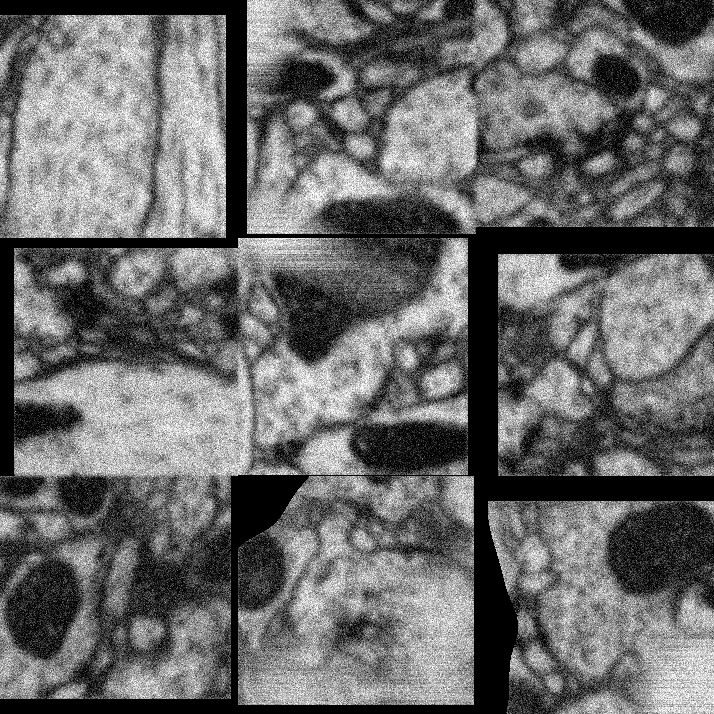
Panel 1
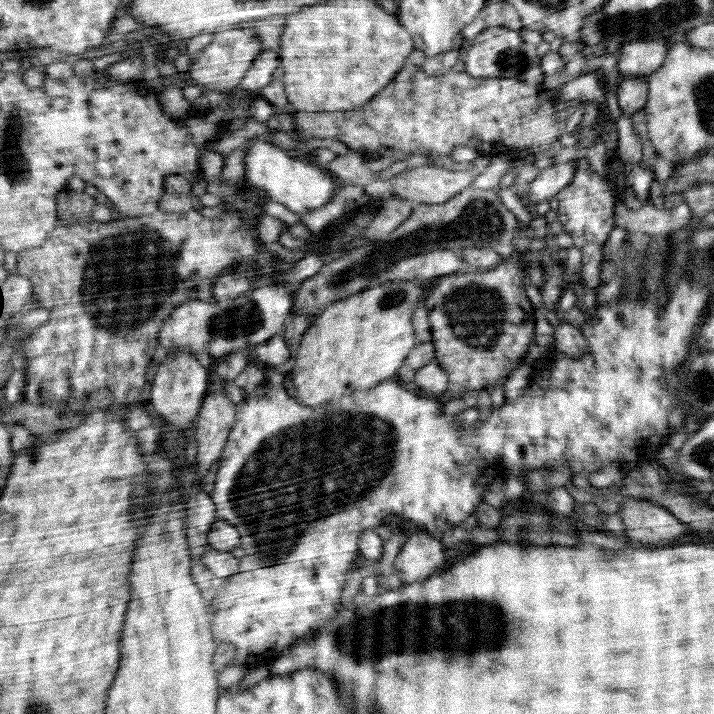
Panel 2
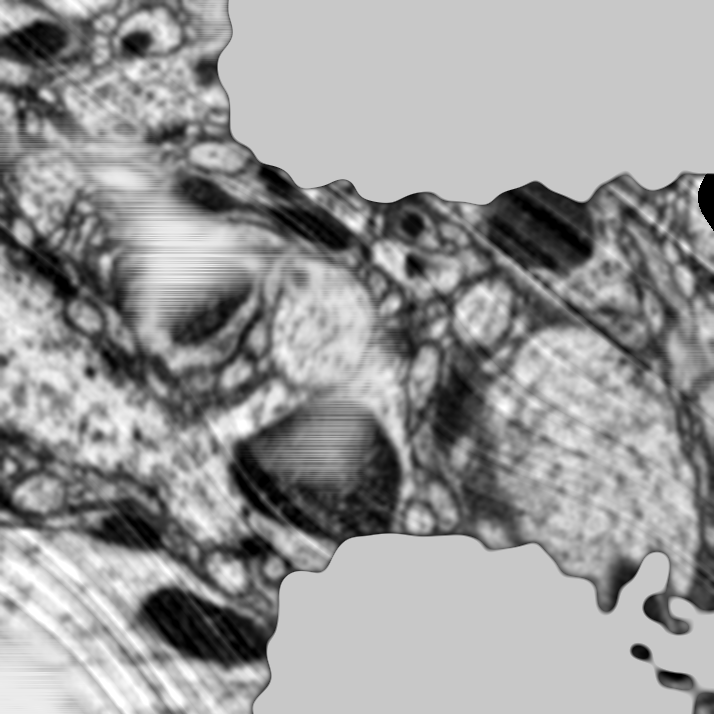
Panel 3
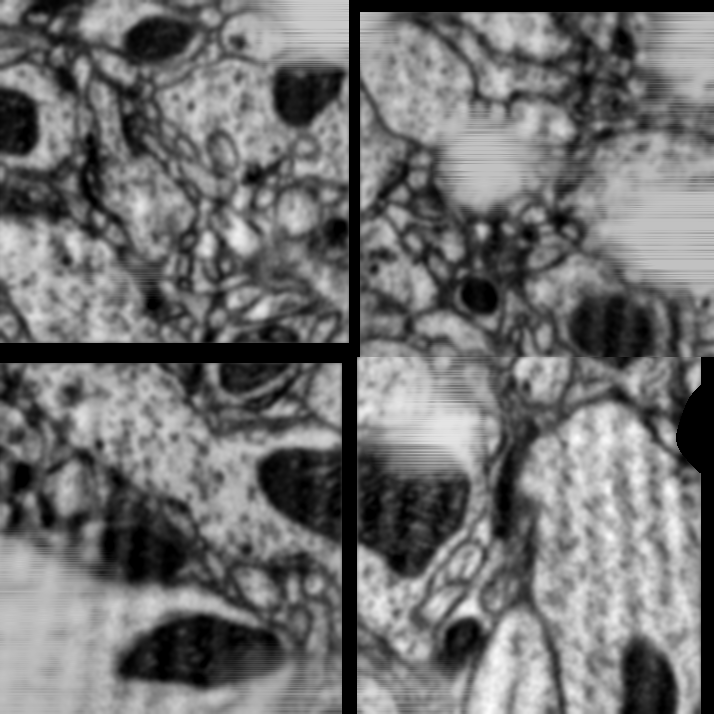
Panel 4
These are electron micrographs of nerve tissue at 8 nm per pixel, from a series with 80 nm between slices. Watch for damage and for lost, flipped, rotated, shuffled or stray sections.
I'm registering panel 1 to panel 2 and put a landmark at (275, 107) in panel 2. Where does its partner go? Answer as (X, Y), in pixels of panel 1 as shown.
(593, 384)

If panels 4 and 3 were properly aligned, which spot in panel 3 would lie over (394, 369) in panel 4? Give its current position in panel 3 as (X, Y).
(349, 312)

